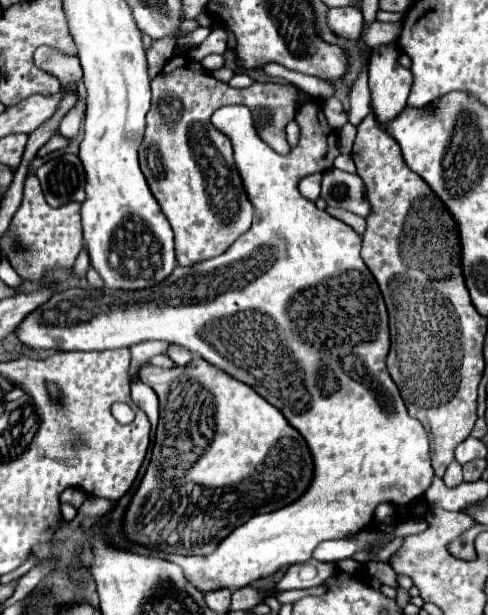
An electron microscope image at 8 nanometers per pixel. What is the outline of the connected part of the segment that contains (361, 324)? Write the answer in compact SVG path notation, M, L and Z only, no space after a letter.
M316 100L298 108L296 122L300 126L300 142L290 154L280 156L260 138L252 112L246 106L224 106L212 116L212 124L232 142L244 192L254 206L252 228L236 240L236 246L222 256L192 266L176 266L164 282L140 292L90 288L90 292L66 290L52 294L44 306L38 306L16 328L16 338L24 346L44 350L108 350L134 346L144 340L180 344L232 378L252 386L306 438L314 458L314 480L308 494L280 510L250 518L224 538L210 556L166 554L166 560L180 564L188 582L202 594L222 588L238 590L274 574L276 568L306 562L320 542L346 538L372 524L374 508L380 502L408 504L424 494L434 476L428 434L418 420L408 416L404 400L386 370L390 350L388 312L380 288L360 256L362 238L348 224L318 210L314 202L298 192L300 178L310 172L324 172L340 154L337 133L328 126L322 104Z

